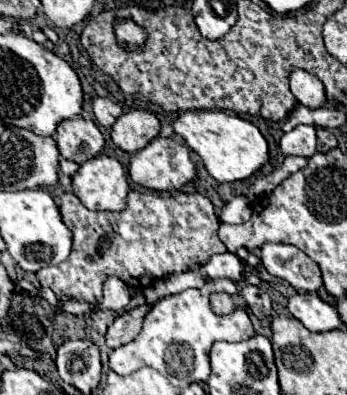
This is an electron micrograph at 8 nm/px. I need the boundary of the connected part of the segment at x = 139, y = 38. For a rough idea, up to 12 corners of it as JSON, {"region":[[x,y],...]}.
{"region":[[131,19],[115,25],[119,41],[131,49],[145,43],[145,31]]}

